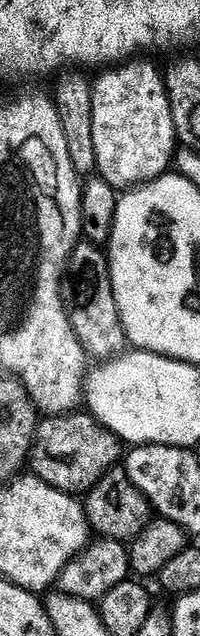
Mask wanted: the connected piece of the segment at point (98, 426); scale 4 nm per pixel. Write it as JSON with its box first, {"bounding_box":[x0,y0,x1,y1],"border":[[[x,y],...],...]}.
{"bounding_box":[30,411,122,495],"border":[[[87,411],[48,415],[39,422],[30,456],[30,469],[50,487],[73,495],[87,494],[122,461],[122,442]]]}

